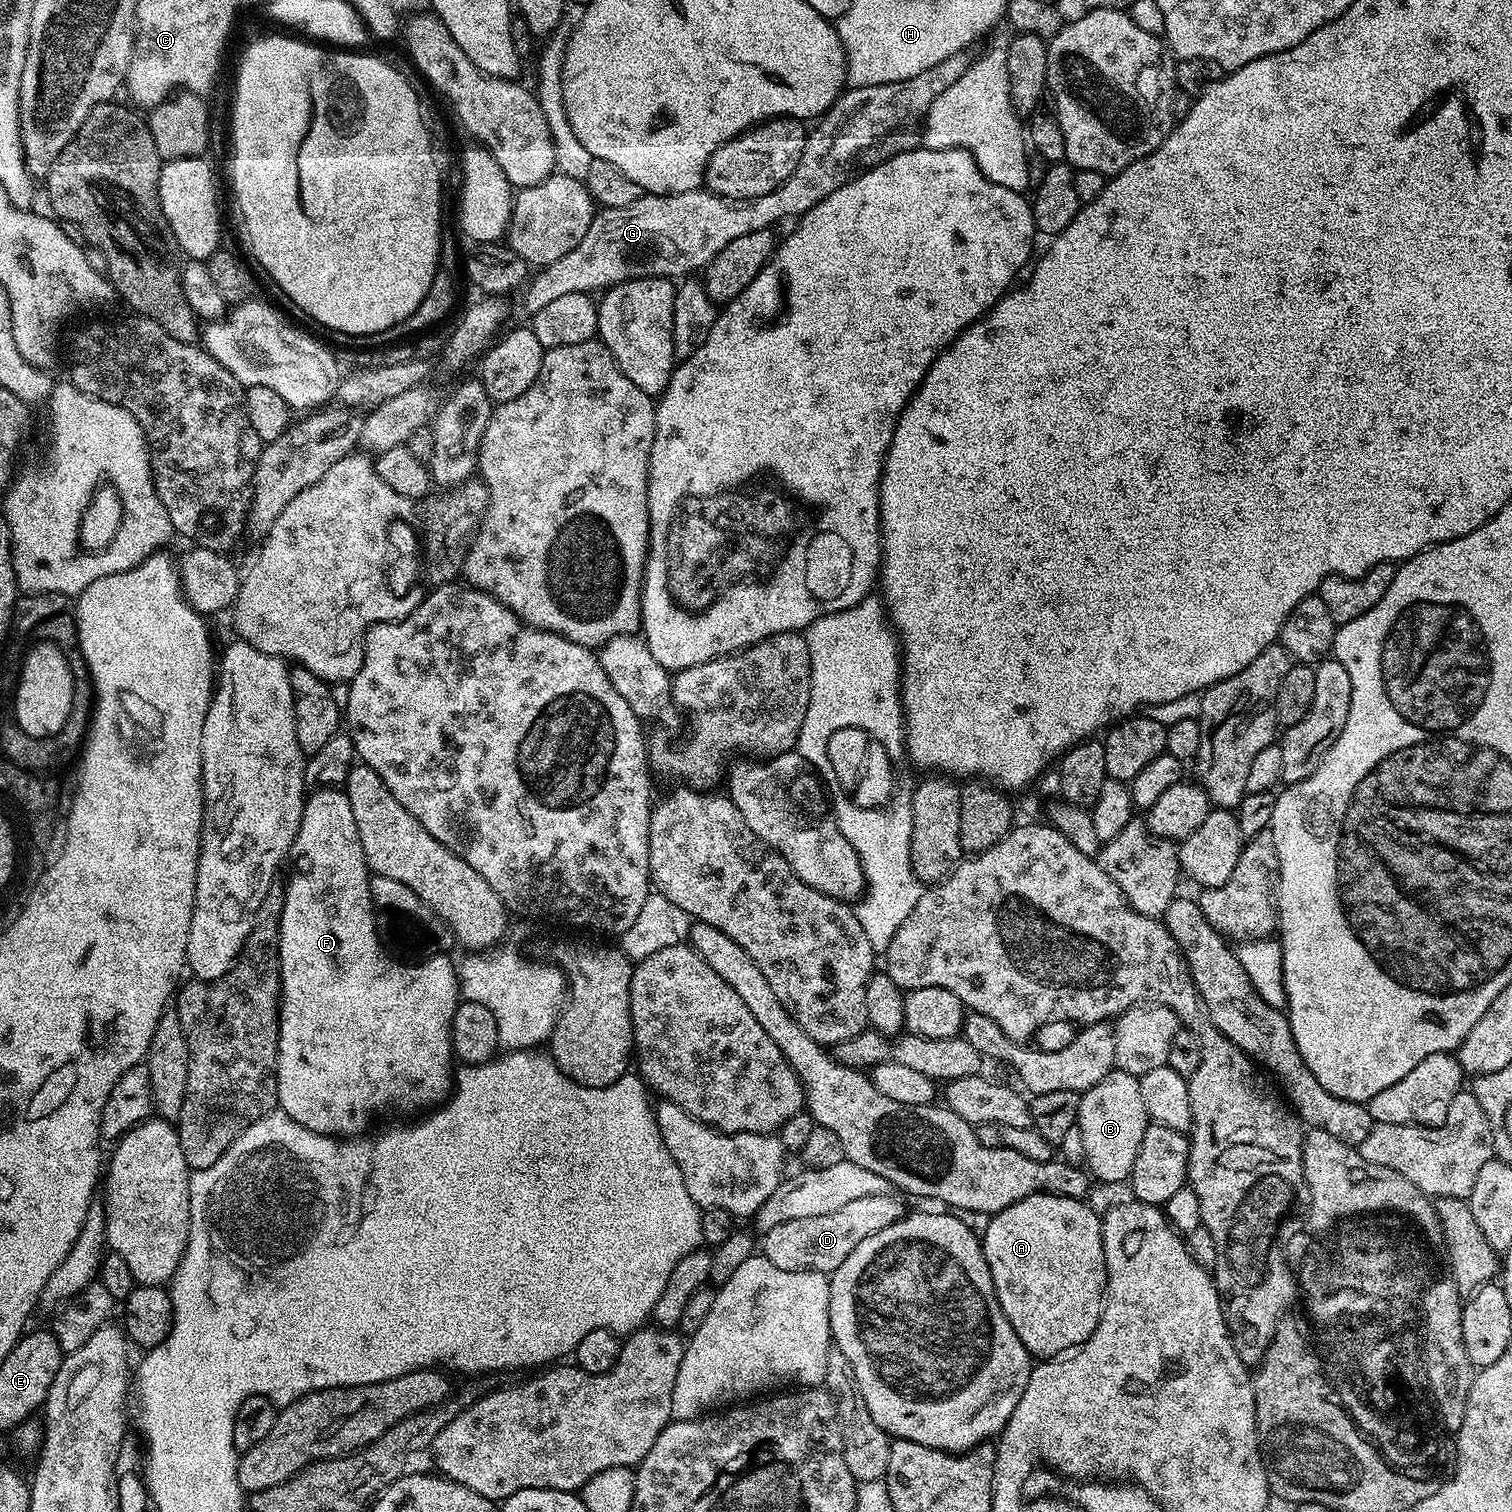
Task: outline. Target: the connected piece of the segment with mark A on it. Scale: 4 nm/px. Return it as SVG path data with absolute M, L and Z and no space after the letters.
M1035 1192L1033 1196L1022 1198L1010 1206L1006 1206L1001 1212L995 1213L992 1220L982 1231L982 1243L984 1246L984 1257L990 1266L990 1274L994 1282L994 1290L1010 1326L1014 1326L1014 1334L1026 1346L1026 1350L1036 1358L1056 1358L1061 1354L1071 1353L1079 1349L1094 1334L1098 1326L1100 1316L1104 1313L1104 1298L1108 1286L1108 1271L1104 1265L1104 1230L1101 1217L1090 1205L1084 1204L1083 1199L1075 1200L1069 1196L1056 1196L1052 1192Z

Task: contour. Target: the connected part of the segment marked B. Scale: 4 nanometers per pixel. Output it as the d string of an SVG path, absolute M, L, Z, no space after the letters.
M1119 1070L1106 1074L1097 1085L1081 1095L1076 1123L1084 1156L1088 1159L1087 1171L1108 1184L1127 1181L1132 1175L1134 1158L1138 1158L1138 1146L1142 1146L1142 1134L1146 1134L1150 1123L1142 1102L1139 1079Z

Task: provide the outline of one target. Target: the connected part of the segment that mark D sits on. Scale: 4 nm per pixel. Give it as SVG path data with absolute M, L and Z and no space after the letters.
M894 1196L858 1198L834 1210L834 1214L818 1214L818 1218L794 1218L794 1222L782 1222L782 1226L774 1226L774 1230L763 1233L762 1254L782 1270L834 1273L842 1262L846 1262L846 1257L852 1253L854 1246L858 1246L858 1242L862 1242L862 1238L870 1238L870 1234L878 1234L878 1230L886 1230L886 1226L902 1219L906 1209Z

